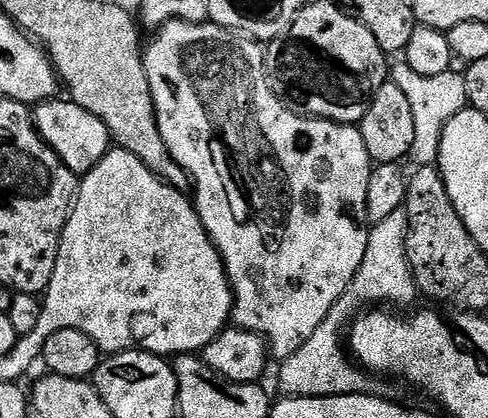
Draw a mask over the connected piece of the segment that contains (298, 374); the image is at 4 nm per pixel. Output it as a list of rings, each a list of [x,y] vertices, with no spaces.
[[[400,210],[370,227],[368,249],[364,249],[364,261],[360,261],[360,269],[356,269],[352,285],[348,285],[340,301],[332,305],[320,329],[316,329],[316,333],[312,333],[312,337],[308,337],[308,341],[304,341],[304,345],[300,345],[296,353],[292,353],[292,357],[281,360],[279,367],[282,368],[278,371],[278,387],[282,390],[281,394],[295,399],[329,395],[385,396],[387,391],[382,384],[385,382],[367,374],[348,354],[344,346],[344,329],[351,326],[355,316],[375,305],[406,307],[417,299],[420,299],[420,292],[406,256],[406,213],[405,210]]]

